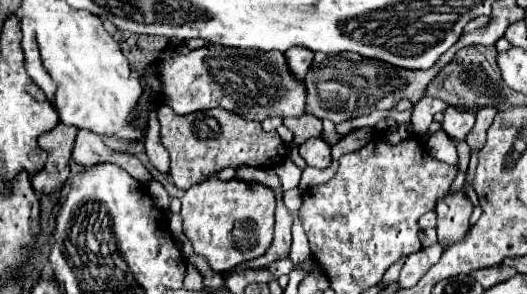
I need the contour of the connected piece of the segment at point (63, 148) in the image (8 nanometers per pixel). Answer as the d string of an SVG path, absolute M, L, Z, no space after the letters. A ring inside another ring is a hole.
M59 123L53 131L47 131L39 137L39 147L47 151L47 163L37 175L31 177L33 189L41 193L59 191L69 179L69 159L73 149L77 129Z

